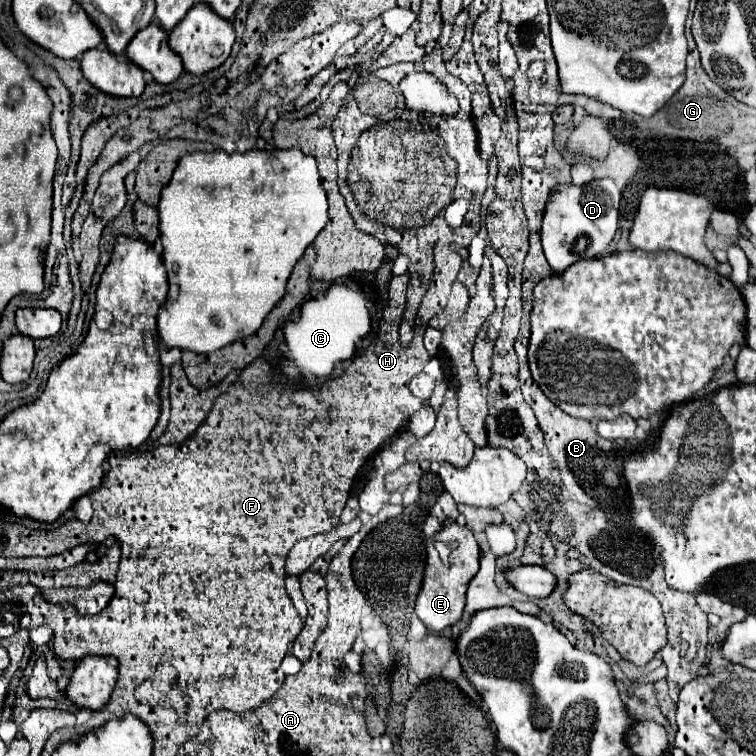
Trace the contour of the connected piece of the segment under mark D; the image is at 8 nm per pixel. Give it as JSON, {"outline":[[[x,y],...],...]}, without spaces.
{"outline":[[[610,178],[594,180],[584,186],[562,184],[550,198],[542,222],[542,248],[552,270],[560,274],[578,260],[600,256],[618,230],[618,206],[620,190]]]}

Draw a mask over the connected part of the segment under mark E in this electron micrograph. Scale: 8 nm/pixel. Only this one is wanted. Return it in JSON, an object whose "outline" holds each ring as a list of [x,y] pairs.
{"outline":[[[446,520],[441,530],[434,536],[426,538],[424,576],[450,576],[450,580],[424,578],[422,590],[416,598],[416,614],[430,632],[440,632],[448,626],[454,626],[460,620],[466,602],[468,584],[478,572],[478,560],[480,560],[480,548],[478,542],[474,540],[474,534],[466,526],[454,520]]]}

